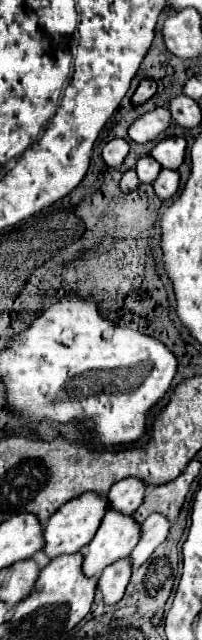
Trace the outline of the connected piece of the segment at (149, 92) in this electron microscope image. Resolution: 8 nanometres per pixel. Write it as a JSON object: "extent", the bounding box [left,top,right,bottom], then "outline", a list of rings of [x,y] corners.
{"extent":[133,79,157,107],"outline":[[[143,79],[143,81],[141,81],[141,85],[137,87],[135,95],[133,95],[133,105],[137,107],[137,105],[141,105],[141,103],[149,101],[149,99],[155,95],[155,89],[157,89],[155,81],[151,81],[151,79]]]}

